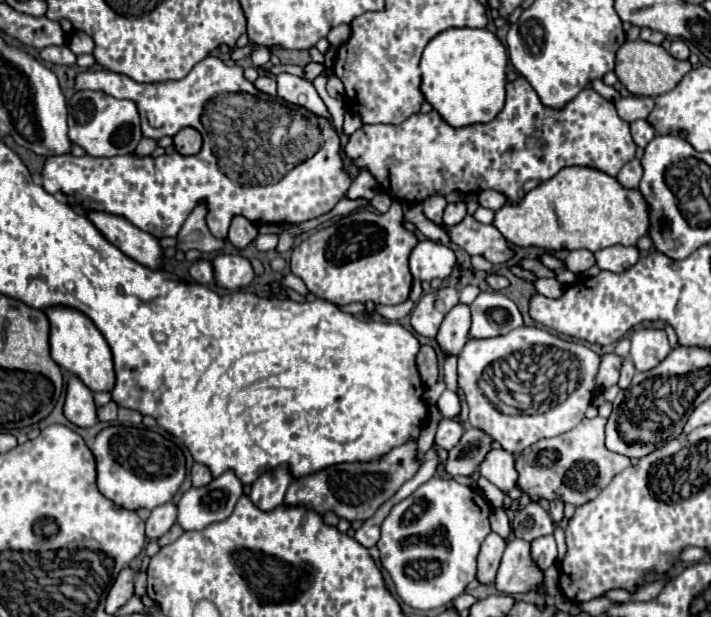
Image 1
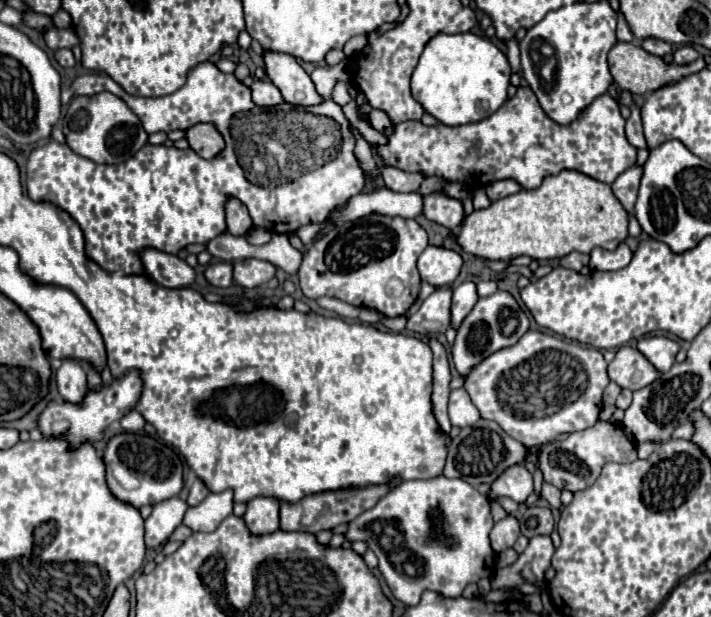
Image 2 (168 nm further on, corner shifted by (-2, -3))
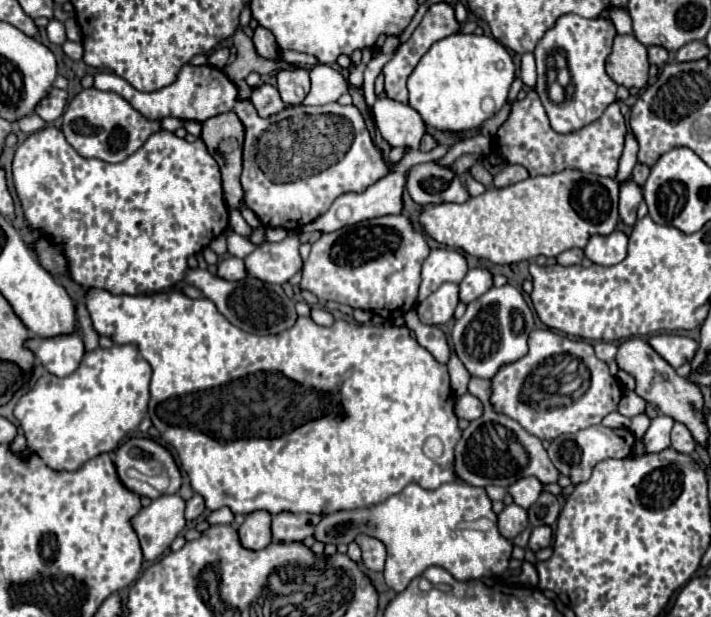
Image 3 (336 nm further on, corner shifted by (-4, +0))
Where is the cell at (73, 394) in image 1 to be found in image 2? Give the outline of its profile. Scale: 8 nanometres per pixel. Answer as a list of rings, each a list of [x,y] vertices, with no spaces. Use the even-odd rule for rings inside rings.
[[[64,358],[62,366],[56,370],[56,386],[64,400],[80,400],[88,390],[86,372],[76,358]]]

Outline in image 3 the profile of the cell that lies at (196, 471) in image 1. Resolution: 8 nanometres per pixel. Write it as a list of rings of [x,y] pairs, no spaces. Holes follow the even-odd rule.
[[[194,493],[194,495],[192,495],[192,499],[188,499],[188,501],[186,501],[186,519],[188,519],[188,521],[198,519],[198,517],[204,513],[204,509],[206,509],[204,497],[202,497],[202,495],[198,495],[198,493]]]

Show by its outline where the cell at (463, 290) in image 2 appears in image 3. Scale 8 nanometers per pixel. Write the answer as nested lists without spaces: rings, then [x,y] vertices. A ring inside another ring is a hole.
[[[470,269],[460,283],[460,301],[470,303],[492,287],[492,275],[486,269]]]

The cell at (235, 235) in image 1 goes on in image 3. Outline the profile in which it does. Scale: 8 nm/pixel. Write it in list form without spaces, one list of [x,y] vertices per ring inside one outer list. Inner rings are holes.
[[[222,113],[216,117],[210,117],[202,123],[200,139],[204,141],[208,153],[216,159],[222,171],[222,189],[224,189],[224,201],[228,209],[244,209],[244,191],[240,185],[240,171],[242,171],[242,141],[244,141],[244,127],[240,119],[234,113]]]

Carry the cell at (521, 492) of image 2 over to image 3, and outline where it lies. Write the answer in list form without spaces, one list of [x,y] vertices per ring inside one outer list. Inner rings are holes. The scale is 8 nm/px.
[[[522,477],[508,487],[508,493],[512,495],[514,503],[524,509],[528,509],[538,499],[540,491],[542,491],[542,483],[536,477]]]

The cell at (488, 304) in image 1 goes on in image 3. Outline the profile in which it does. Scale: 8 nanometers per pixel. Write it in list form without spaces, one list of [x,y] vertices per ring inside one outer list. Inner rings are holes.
[[[512,285],[490,287],[482,297],[468,303],[462,319],[456,321],[452,331],[454,351],[472,377],[490,379],[502,365],[512,363],[528,353],[526,339],[532,329],[534,315],[520,291]]]

